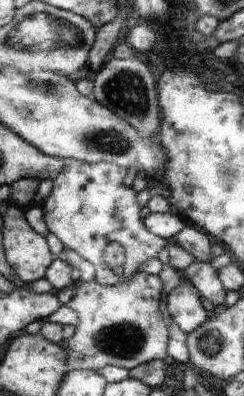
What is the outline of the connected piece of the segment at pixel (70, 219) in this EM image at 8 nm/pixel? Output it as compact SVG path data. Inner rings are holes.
M71 160L69 167L53 180L49 196L41 203L48 230L64 247L73 249L95 268L95 281L102 286L117 286L124 281L116 276L103 261L103 247L109 242L119 242L126 255L125 269L135 269L147 259L159 257L169 243L146 228L141 219L141 207L135 201L133 188L123 184L127 168L113 162L90 164Z

